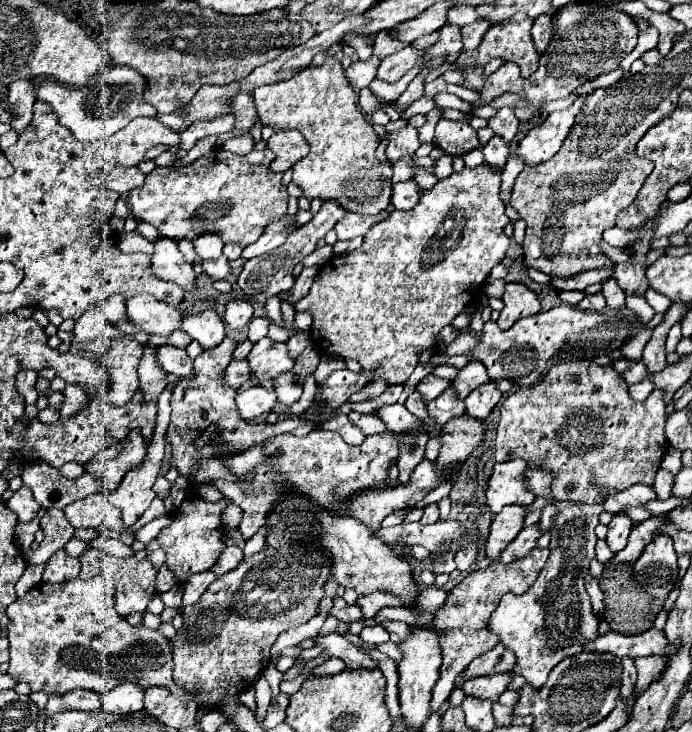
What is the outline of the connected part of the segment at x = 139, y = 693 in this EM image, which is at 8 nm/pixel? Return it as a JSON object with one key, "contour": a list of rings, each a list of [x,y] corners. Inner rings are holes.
{"contour":[[[124,682],[116,686],[114,690],[110,690],[108,694],[101,696],[101,710],[110,712],[110,714],[132,714],[144,708],[144,690],[130,682]]]}

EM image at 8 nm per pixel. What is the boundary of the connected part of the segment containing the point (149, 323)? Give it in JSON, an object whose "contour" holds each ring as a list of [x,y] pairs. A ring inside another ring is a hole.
{"contour":[[[136,294],[126,302],[128,322],[138,330],[156,336],[170,336],[174,330],[180,330],[184,312],[156,300],[150,294]]]}

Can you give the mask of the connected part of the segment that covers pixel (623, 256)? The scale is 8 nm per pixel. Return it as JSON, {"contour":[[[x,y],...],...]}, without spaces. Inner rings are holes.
{"contour":[[[602,240],[601,242],[601,248],[604,250],[604,253],[614,264],[628,261],[629,256],[628,256],[628,251],[621,248],[615,248],[610,246],[606,241]]]}

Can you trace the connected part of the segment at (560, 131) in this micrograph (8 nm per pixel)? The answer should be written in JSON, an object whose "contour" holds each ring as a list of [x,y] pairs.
{"contour":[[[580,96],[572,108],[550,114],[540,126],[532,128],[522,138],[522,142],[518,144],[514,154],[518,158],[522,158],[526,166],[538,166],[538,164],[550,160],[560,150],[564,138],[568,136],[572,122],[574,122],[574,114],[578,114],[584,100],[586,100],[586,96]]]}

